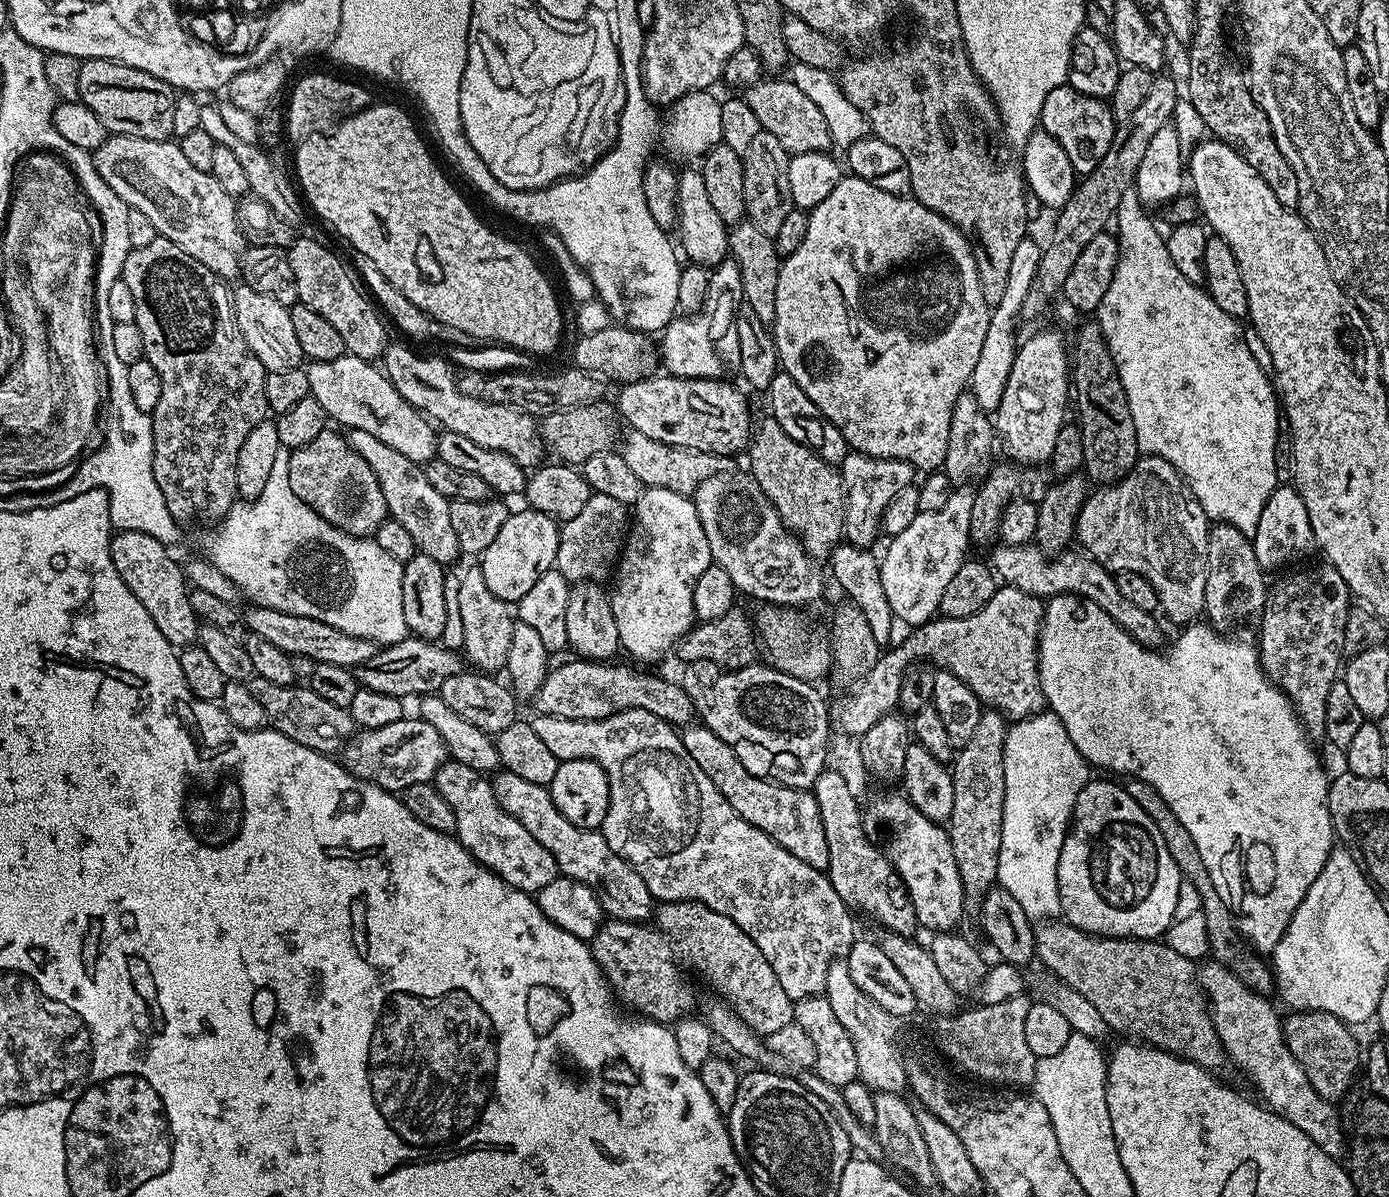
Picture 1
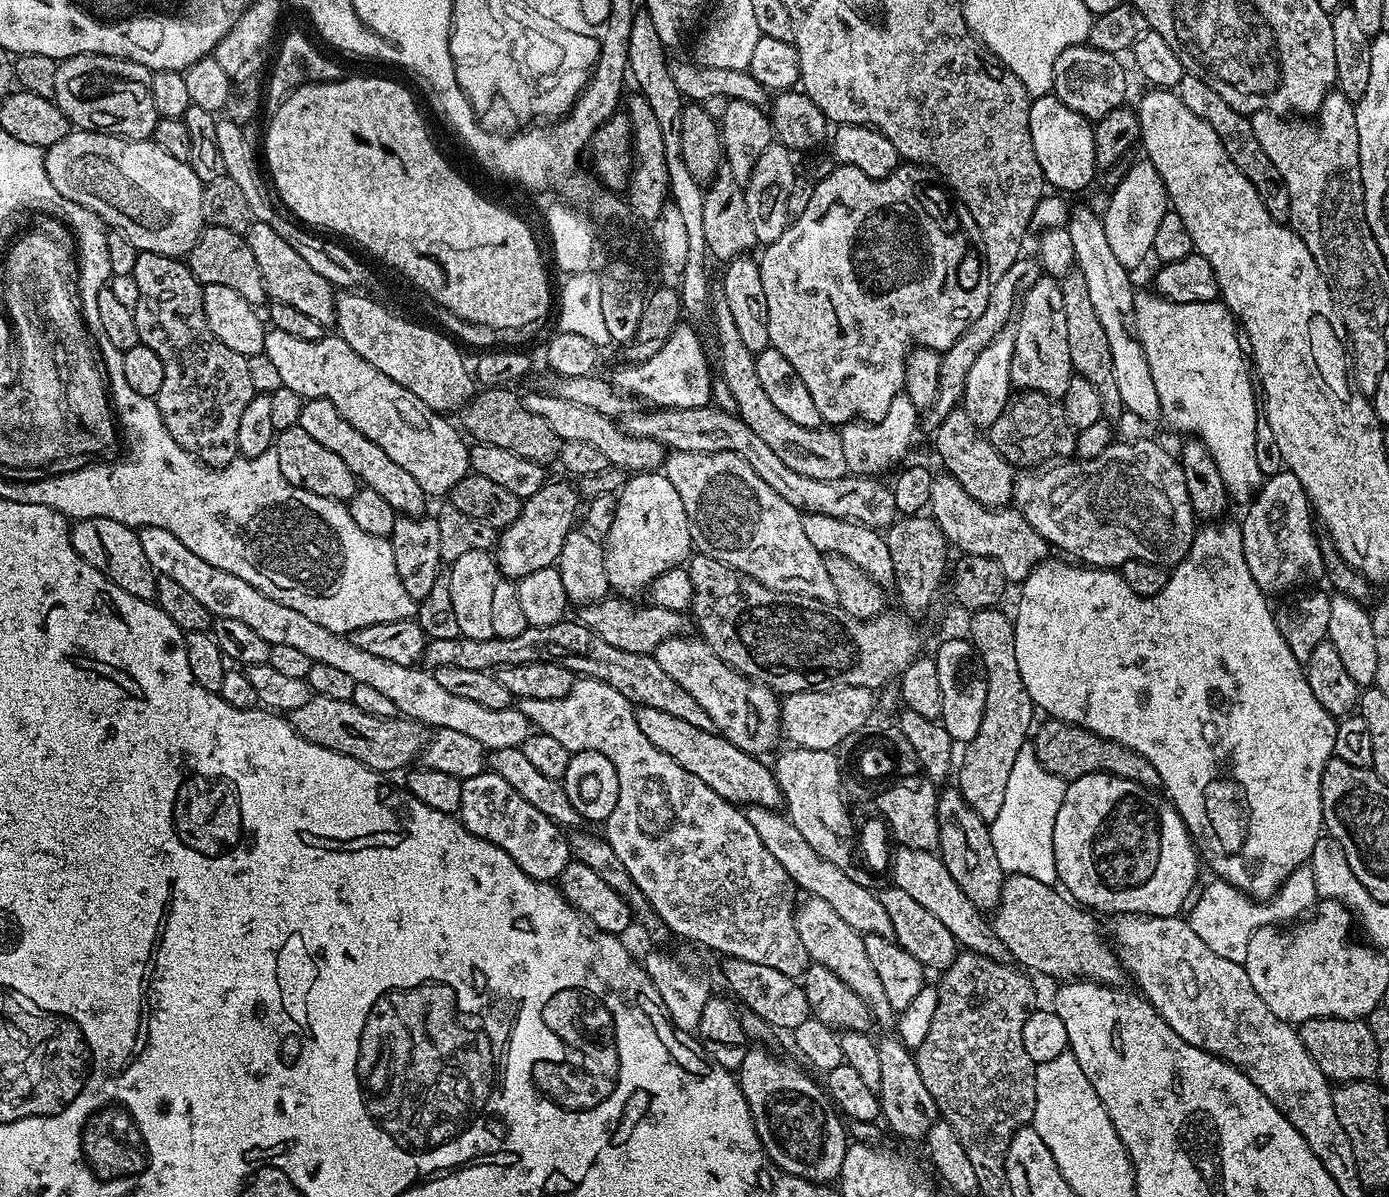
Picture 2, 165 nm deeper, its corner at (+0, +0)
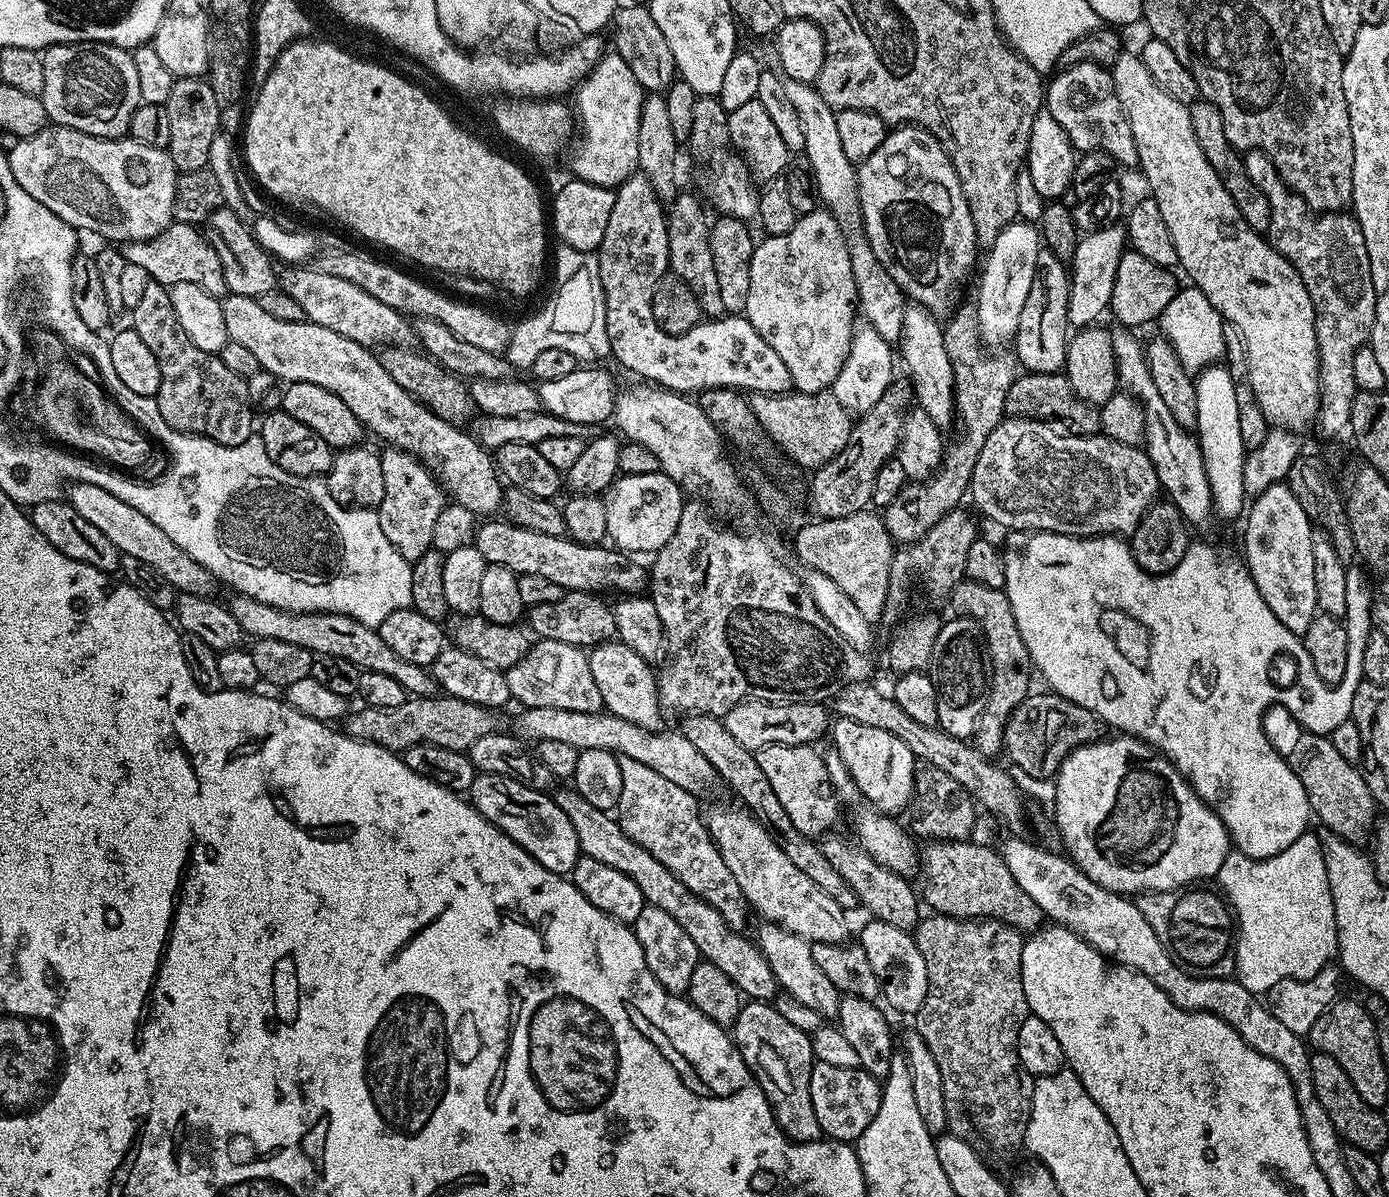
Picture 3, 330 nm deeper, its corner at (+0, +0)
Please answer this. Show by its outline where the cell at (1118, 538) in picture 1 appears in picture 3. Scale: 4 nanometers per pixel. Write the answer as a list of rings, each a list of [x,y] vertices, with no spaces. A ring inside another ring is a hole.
[[[1001,420],[974,462],[970,500],[972,496],[980,507],[979,515],[989,516],[1004,530],[1018,532],[1131,534],[1162,492],[1148,453],[1143,447],[1109,440],[1103,434],[1073,436],[1055,430],[1060,431],[1042,420]]]

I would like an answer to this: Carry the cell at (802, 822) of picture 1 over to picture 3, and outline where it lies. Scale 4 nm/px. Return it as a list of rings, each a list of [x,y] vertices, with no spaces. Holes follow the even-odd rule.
[[[613,638],[595,645],[588,652],[588,662],[590,674],[594,674],[594,682],[598,685],[598,694],[602,694],[603,711],[607,715],[634,722],[634,726],[642,726],[651,732],[661,731],[665,727],[665,717],[656,693],[657,675],[649,661],[643,660],[637,652],[630,650],[630,646]]]

